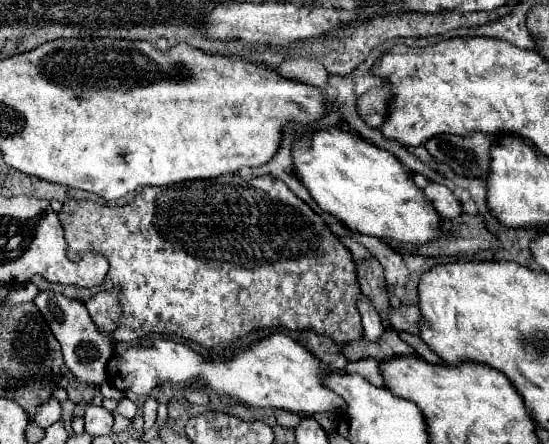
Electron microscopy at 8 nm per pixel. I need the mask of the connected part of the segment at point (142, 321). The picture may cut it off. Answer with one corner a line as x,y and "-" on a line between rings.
220,175
216,179
196,179
196,181
184,181
168,187
144,187
132,203
126,203
122,207
106,207
98,205
94,201
84,199
70,199
64,203
62,211
58,213
60,223
66,233
68,241
68,257
80,259
80,249
84,253
100,253
108,259
110,271
106,275
106,281
100,285
100,289
110,289
112,285
122,285
124,291
124,313
118,320
114,331
116,341
134,341
138,337
144,337
146,333
160,333
160,335
178,335
190,341
200,343
206,349
214,347
226,347
228,343
242,339
242,335
248,335
256,329
268,329
268,327
284,327
290,331
302,331
302,329
314,329
320,335
330,337
334,343
342,345
352,339
360,339
364,335
360,313
356,309
356,301
360,295
360,285
356,277
356,265
352,259
352,253
338,241
338,237
326,227
326,223
316,215
302,199
298,199
284,181
276,181
274,177
252,177
244,179
242,175

